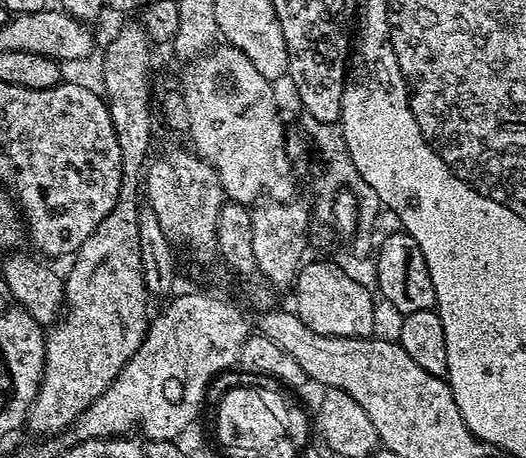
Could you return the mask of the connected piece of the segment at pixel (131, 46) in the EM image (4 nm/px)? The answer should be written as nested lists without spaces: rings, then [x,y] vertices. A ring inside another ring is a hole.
[[[132,23],[122,28],[118,35],[107,45],[104,57],[102,59],[102,81],[104,83],[104,97],[108,105],[108,112],[111,113],[111,121],[114,125],[115,135],[119,139],[119,149],[122,150],[122,181],[120,182],[120,200],[114,205],[114,209],[104,219],[102,225],[98,225],[98,229],[94,229],[94,233],[90,233],[90,237],[86,237],[86,241],[82,241],[76,264],[69,269],[68,275],[64,279],[65,292],[72,293],[79,283],[88,283],[88,299],[72,299],[69,298],[66,303],[66,317],[61,318],[47,332],[44,341],[44,380],[40,382],[40,388],[36,394],[36,399],[32,403],[32,408],[28,411],[27,430],[32,430],[36,437],[56,437],[59,431],[67,432],[72,424],[80,418],[81,413],[94,402],[98,397],[102,397],[102,393],[106,393],[106,389],[114,381],[114,377],[118,377],[118,373],[122,373],[122,369],[126,365],[126,361],[130,361],[130,357],[134,357],[134,353],[138,349],[138,345],[142,345],[144,334],[148,332],[148,324],[150,322],[150,310],[148,311],[148,301],[150,294],[143,281],[143,263],[140,260],[139,253],[139,231],[136,228],[136,210],[138,208],[138,200],[136,201],[136,191],[140,192],[147,186],[148,182],[148,164],[150,162],[150,154],[148,151],[152,143],[152,109],[150,107],[150,67],[152,65],[152,46],[151,40],[148,38],[147,31],[141,24]]]

